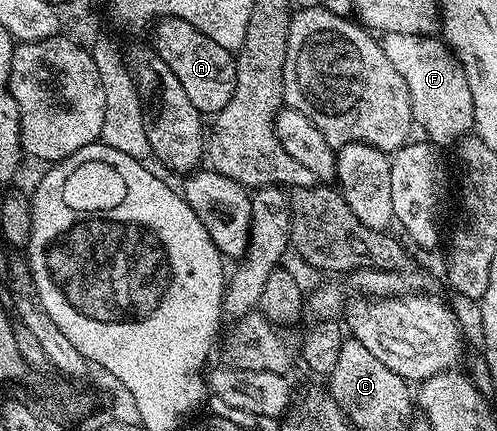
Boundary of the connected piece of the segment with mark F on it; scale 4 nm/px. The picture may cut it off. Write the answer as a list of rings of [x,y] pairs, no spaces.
[[[384,33],[381,44],[389,63],[409,87],[411,116],[414,124],[423,128],[422,136],[440,147],[454,146],[468,136],[475,124],[473,95],[469,95],[469,79],[465,79],[465,71],[446,41],[438,36]]]

